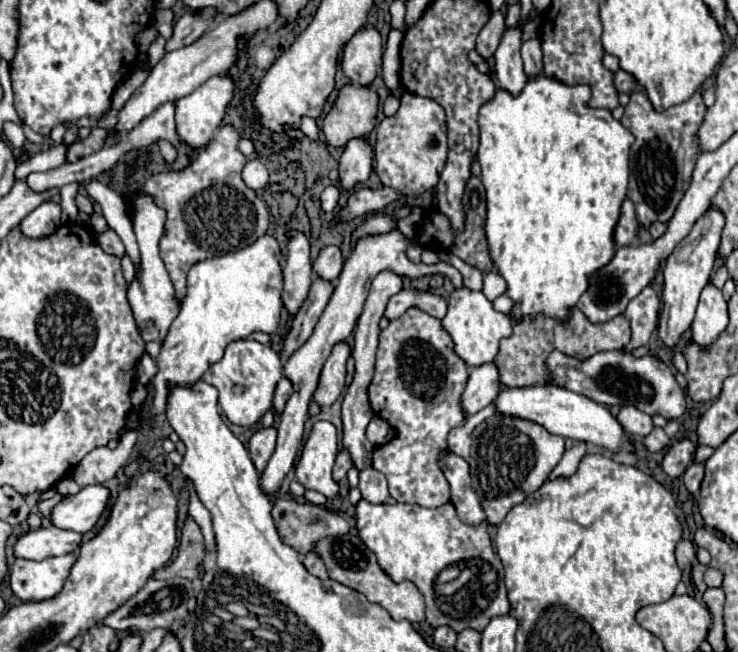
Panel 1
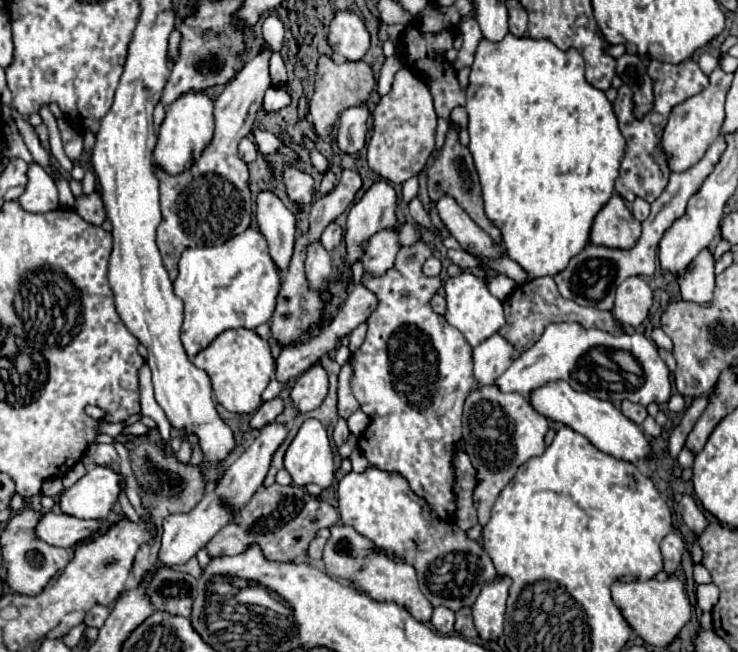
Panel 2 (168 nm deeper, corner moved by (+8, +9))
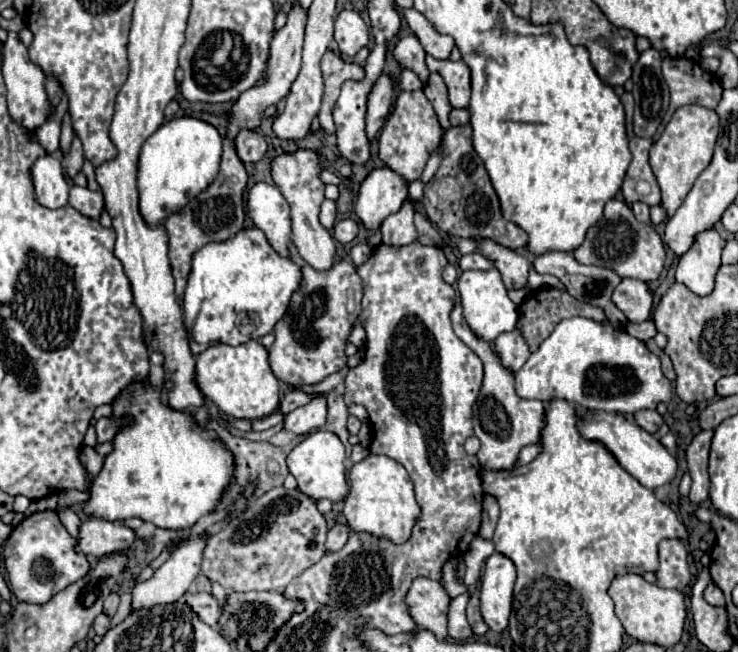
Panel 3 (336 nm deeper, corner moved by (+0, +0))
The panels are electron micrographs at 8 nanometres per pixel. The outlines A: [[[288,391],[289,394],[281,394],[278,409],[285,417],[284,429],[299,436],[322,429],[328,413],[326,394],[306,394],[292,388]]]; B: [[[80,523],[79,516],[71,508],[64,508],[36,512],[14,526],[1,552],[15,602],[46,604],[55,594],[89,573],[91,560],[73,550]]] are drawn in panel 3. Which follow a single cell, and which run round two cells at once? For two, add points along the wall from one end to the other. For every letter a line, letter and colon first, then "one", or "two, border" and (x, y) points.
A: two, border (313, 394), (307, 403), (296, 407), (285, 417)
B: two, border (58, 511), (58, 520), (73, 537)

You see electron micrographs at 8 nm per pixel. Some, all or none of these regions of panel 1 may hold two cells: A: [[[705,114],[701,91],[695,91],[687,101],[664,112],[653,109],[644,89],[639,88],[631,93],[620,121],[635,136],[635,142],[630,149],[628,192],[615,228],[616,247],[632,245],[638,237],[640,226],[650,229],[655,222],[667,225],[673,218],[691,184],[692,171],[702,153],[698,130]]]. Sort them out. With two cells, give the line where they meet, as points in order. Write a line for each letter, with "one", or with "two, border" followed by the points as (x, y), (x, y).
A: two, border (626, 197), (632, 201), (635, 208), (635, 217), (640, 225)

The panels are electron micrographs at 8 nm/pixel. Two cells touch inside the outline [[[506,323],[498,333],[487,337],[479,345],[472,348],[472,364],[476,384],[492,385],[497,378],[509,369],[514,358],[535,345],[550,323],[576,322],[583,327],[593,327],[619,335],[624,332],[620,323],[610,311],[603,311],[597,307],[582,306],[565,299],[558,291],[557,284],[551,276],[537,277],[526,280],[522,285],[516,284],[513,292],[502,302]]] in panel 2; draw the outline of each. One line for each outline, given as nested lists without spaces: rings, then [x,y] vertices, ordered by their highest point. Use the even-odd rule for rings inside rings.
[[[551,276],[526,280],[522,285],[516,284],[513,292],[503,300],[502,304],[506,323],[498,333],[513,345],[513,358],[519,357],[521,353],[535,345],[550,323],[576,322],[583,327],[601,329],[614,333],[614,335],[624,332],[612,312],[603,311],[597,307],[578,305],[575,301],[561,296],[555,280]]]
[[[500,333],[487,337],[472,348],[472,364],[476,384],[492,385],[513,364],[514,348]]]

